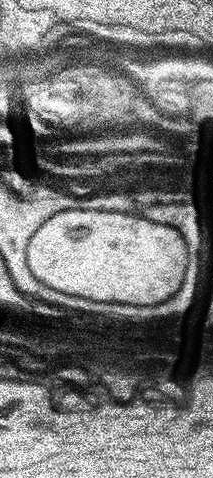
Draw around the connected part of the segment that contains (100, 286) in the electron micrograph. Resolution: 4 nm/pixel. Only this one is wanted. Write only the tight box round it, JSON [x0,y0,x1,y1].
[27,207,188,305]

